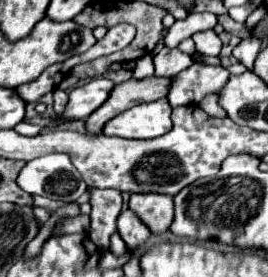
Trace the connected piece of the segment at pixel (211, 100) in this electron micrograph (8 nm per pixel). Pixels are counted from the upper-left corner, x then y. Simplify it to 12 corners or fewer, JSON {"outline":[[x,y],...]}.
{"outline":[[218,93],[206,95],[200,107],[212,117],[228,117],[218,103]]}

